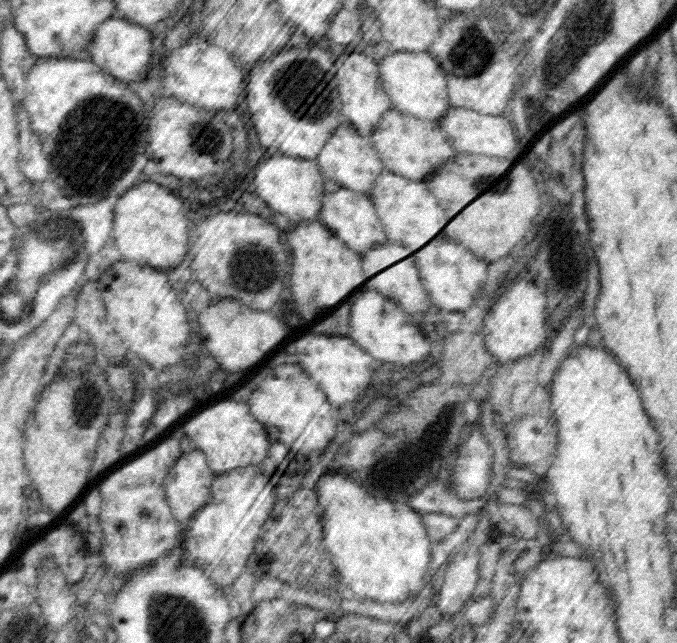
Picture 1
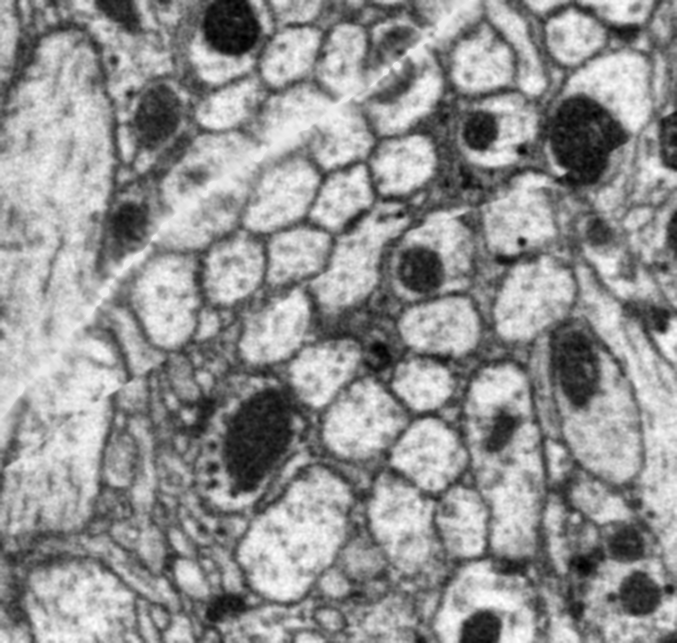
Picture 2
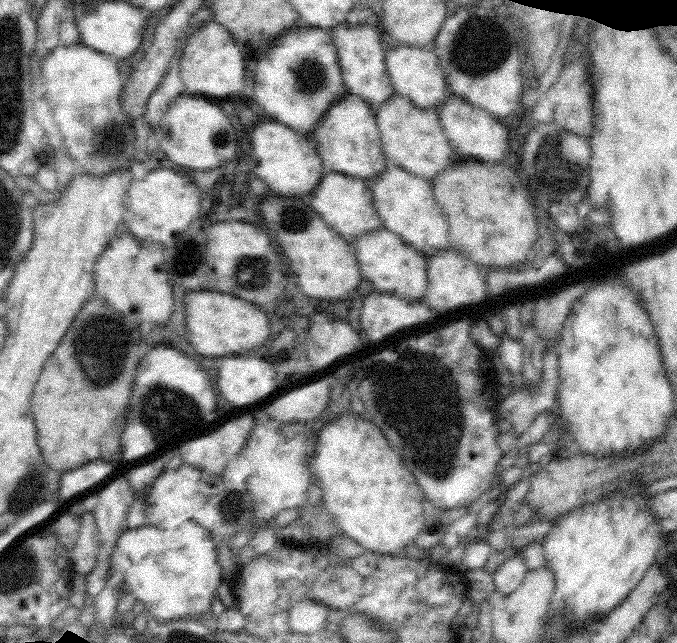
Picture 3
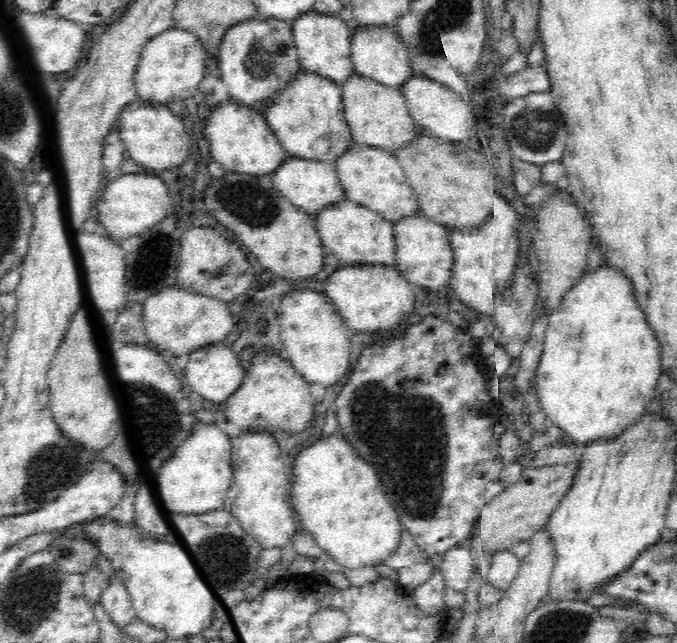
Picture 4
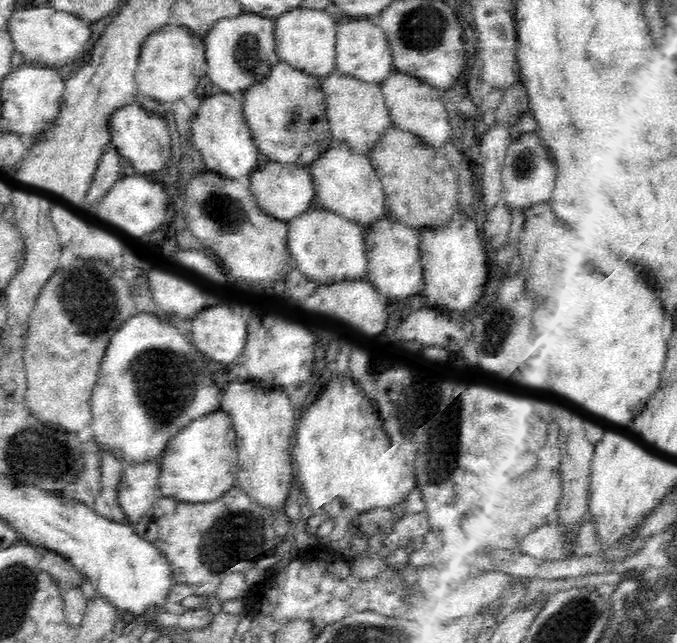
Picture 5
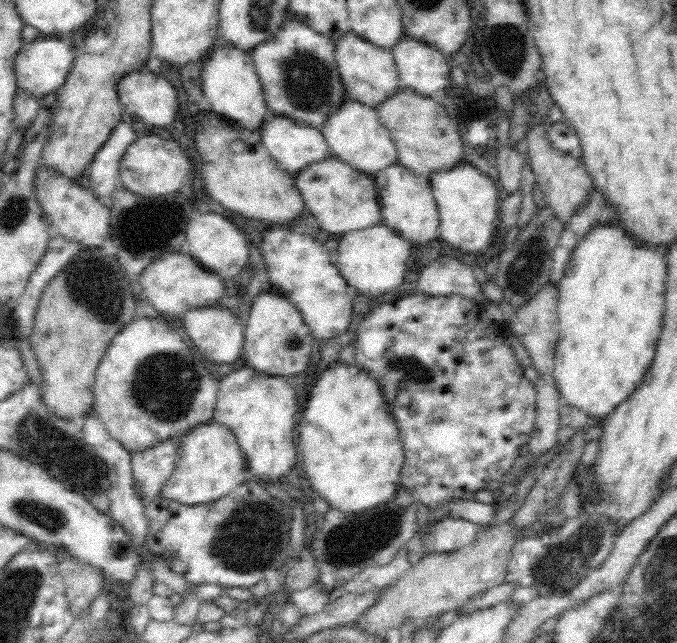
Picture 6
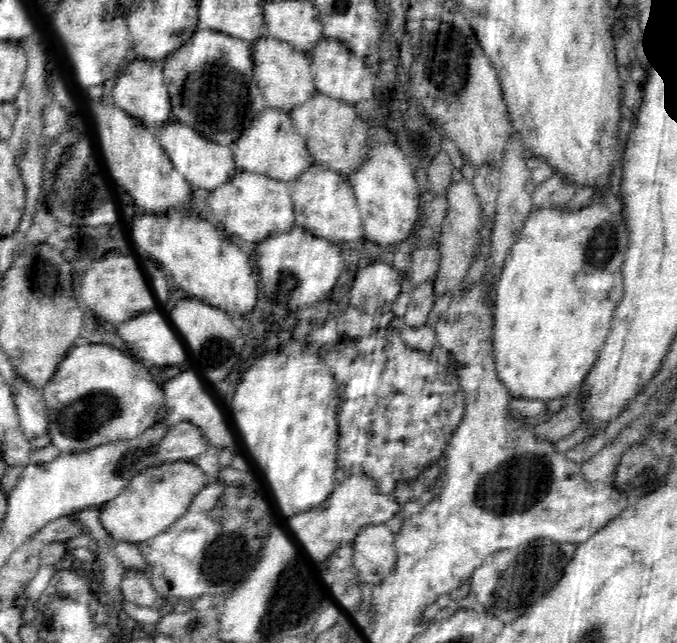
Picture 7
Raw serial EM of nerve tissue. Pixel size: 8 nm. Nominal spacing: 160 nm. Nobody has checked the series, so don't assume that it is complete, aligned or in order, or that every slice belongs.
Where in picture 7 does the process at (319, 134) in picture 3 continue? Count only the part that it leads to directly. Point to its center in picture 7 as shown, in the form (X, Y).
(210, 78)

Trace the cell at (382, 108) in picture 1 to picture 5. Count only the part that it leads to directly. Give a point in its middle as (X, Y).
(305, 39)

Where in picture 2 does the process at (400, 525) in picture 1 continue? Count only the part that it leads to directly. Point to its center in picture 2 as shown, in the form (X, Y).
(289, 544)

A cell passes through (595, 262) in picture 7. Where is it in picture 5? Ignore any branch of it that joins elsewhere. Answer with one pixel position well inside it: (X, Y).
(610, 356)

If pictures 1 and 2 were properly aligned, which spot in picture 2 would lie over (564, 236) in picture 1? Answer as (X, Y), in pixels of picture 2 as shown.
(120, 236)

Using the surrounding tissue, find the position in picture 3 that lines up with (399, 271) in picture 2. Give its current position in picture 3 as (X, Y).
(278, 279)

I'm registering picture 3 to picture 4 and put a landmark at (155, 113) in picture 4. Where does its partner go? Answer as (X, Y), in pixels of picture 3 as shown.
(194, 101)

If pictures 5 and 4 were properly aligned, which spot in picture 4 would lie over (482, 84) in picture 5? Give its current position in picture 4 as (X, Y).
(492, 51)

